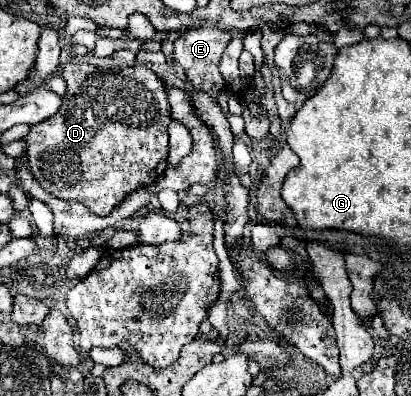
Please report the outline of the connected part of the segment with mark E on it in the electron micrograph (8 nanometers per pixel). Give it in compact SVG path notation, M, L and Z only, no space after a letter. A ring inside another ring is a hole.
M201 25L185 31L173 44L173 58L178 65L185 69L187 79L193 85L193 89L207 93L215 101L219 99L219 93L227 89L227 81L223 79L223 75L219 71L219 61L225 53L225 47L227 47L229 41L231 41L229 31L209 27L209 25Z

